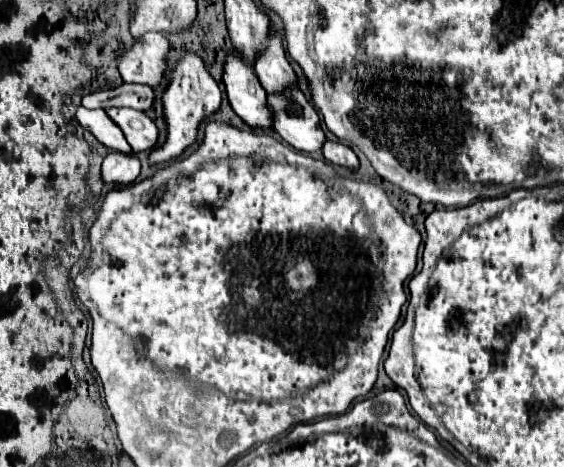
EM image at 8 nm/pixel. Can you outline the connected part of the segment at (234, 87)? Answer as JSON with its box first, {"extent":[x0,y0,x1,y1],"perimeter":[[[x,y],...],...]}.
{"extent":[224,53,274,129],"perimeter":[[[238,53],[226,57],[224,83],[230,105],[244,123],[248,123],[252,129],[274,129],[274,113],[270,113],[270,105],[266,105],[266,91],[262,89],[252,67],[242,61]]]}

